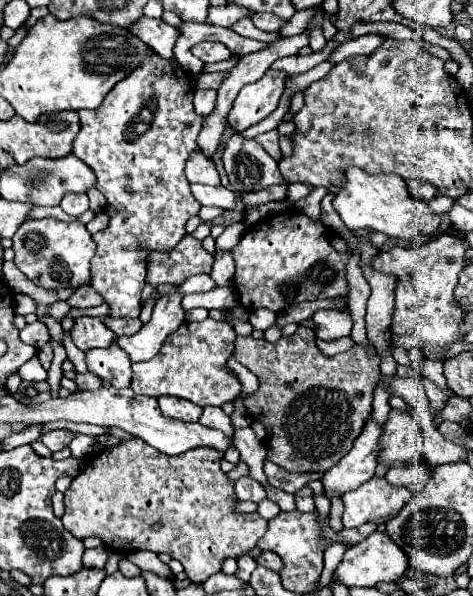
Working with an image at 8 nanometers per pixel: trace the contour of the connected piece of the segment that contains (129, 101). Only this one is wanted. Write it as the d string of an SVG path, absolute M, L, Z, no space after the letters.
M151 51L151 55L143 59L135 71L131 71L131 75L111 89L101 107L95 111L79 111L81 131L73 143L73 153L95 171L97 189L105 195L105 211L111 217L109 227L93 235L97 251L91 259L91 287L105 297L105 303L111 307L111 317L139 317L139 301L147 277L145 255L149 251L169 253L185 237L185 223L201 209L199 201L191 195L191 187L185 177L187 159L191 153L201 151L197 137L205 121L203 115L195 113L193 97L193 75L187 73L177 59L165 59Z

